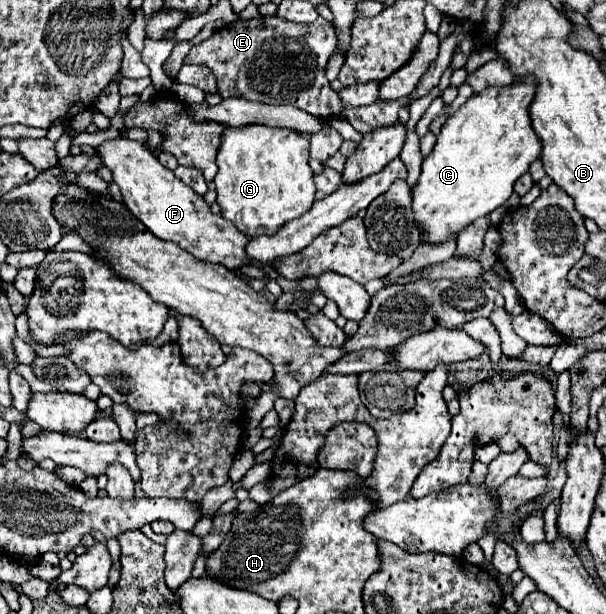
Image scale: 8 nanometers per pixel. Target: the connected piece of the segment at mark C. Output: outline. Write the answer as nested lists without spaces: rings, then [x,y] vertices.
[[[532,78],[514,82],[506,90],[484,90],[482,94],[472,94],[468,102],[444,122],[436,146],[424,158],[422,174],[412,188],[414,222],[422,234],[424,244],[436,246],[450,240],[452,236],[458,238],[460,232],[466,230],[478,216],[486,216],[490,210],[496,210],[510,198],[514,182],[528,172],[530,162],[534,162],[542,150],[540,138],[532,132],[528,116],[528,104],[532,96]]]

